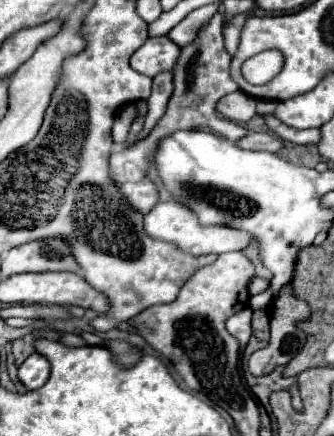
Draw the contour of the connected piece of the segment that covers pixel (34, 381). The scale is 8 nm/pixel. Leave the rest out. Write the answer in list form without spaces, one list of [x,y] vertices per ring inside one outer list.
[[[32,353],[18,369],[18,379],[26,385],[26,389],[42,387],[48,381],[48,375],[50,375],[50,363],[40,353]]]

